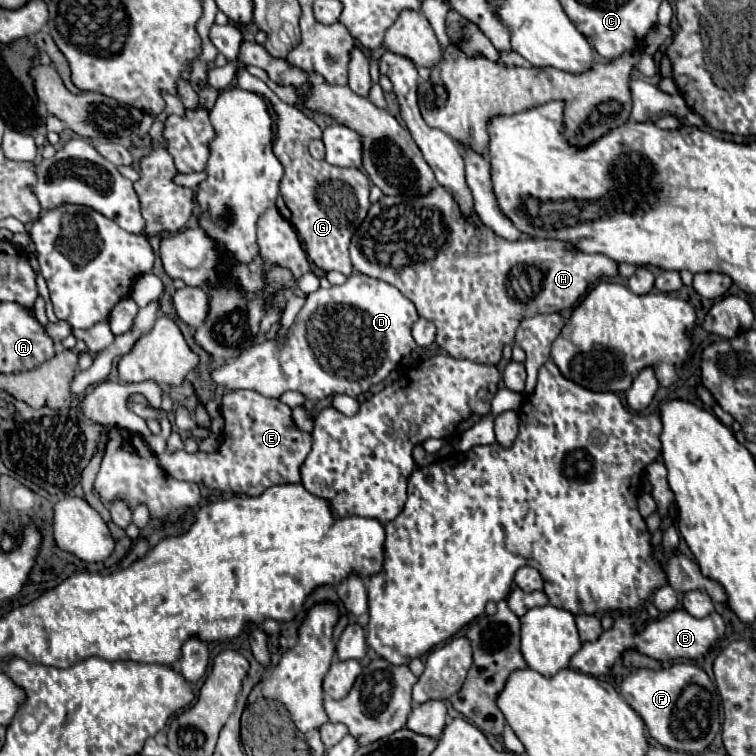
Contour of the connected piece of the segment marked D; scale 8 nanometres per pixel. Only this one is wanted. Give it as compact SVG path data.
M353 272L341 286L331 286L327 290L319 288L307 294L307 302L283 338L273 338L251 346L239 358L215 368L211 372L211 380L227 390L249 388L263 394L265 398L279 398L287 390L297 390L309 400L321 400L335 394L347 394L355 398L367 392L373 384L385 380L389 372L401 362L401 358L417 348L411 336L411 326L417 318L415 304L395 286Z

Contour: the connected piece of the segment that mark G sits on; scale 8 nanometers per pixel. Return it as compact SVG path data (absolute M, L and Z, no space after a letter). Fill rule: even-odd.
M239 72L239 86L243 90L253 90L259 92L263 96L267 96L267 100L271 102L275 114L277 114L277 128L275 128L275 140L273 140L273 154L277 156L277 160L283 164L285 168L285 176L281 182L281 192L277 198L277 208L281 212L283 218L287 218L301 242L303 248L307 252L307 258L311 262L315 262L317 268L329 272L329 270L337 270L345 276L349 276L353 272L351 260L349 260L349 240L353 236L353 232L361 226L363 218L367 216L369 210L369 186L371 182L367 180L369 176L359 170L359 168L339 168L333 166L325 160L315 160L309 154L309 142L317 136L323 134L323 130L311 120L307 118L299 108L293 108L285 102L281 102L271 90L269 86L251 76L249 72ZM327 182L327 196L329 200L325 200L325 204L319 198L319 188ZM339 182L343 184L343 194L337 196L339 192L335 192L335 186L339 188Z

